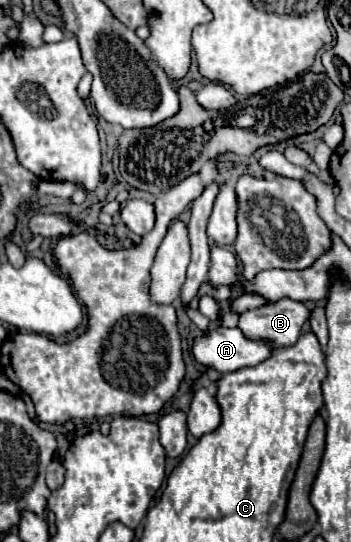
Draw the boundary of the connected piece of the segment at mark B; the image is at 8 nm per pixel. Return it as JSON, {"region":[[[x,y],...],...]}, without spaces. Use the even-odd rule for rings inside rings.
{"region":[[[279,299],[241,313],[237,327],[247,339],[267,341],[271,347],[289,347],[299,339],[307,319],[309,309],[303,303]]]}

